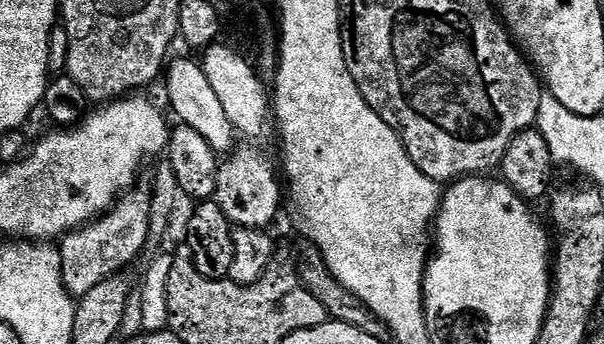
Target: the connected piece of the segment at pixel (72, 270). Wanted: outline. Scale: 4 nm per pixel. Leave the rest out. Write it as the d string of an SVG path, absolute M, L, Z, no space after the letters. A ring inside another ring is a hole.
M128 190L111 208L110 212L94 219L82 228L67 233L58 245L61 254L61 274L63 284L72 297L78 298L89 294L93 286L101 286L110 276L120 275L123 268L130 269L145 246L149 234L150 206L152 193Z

